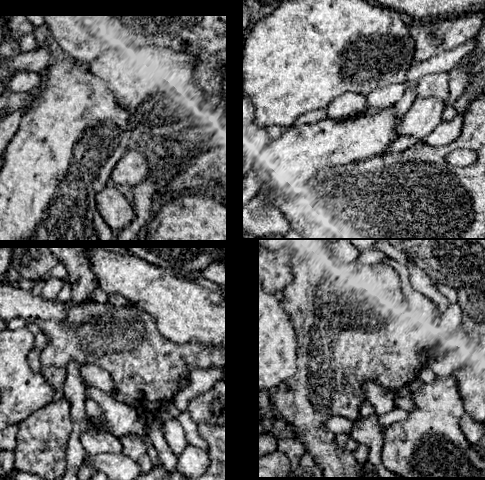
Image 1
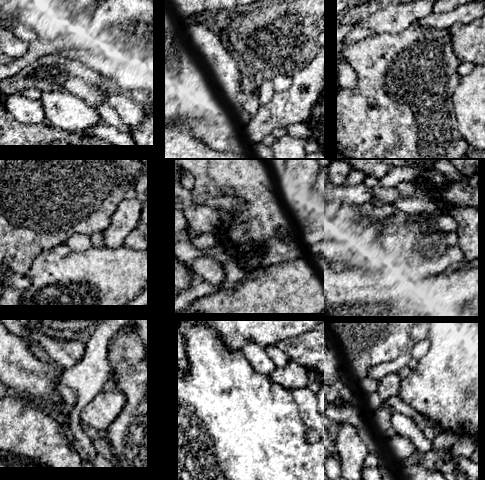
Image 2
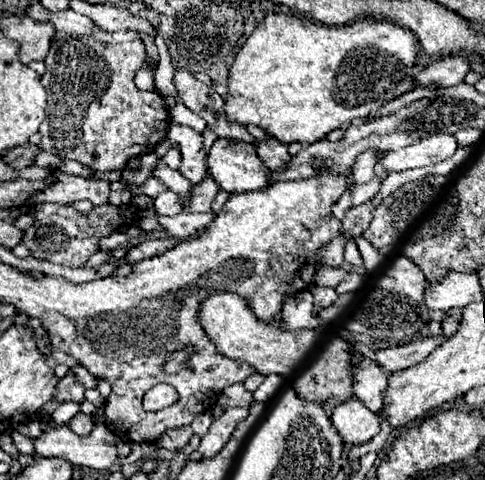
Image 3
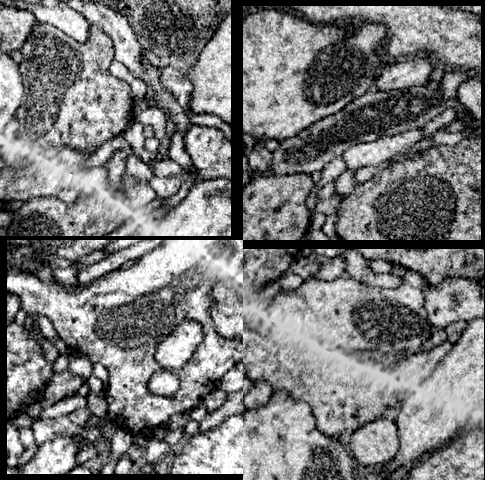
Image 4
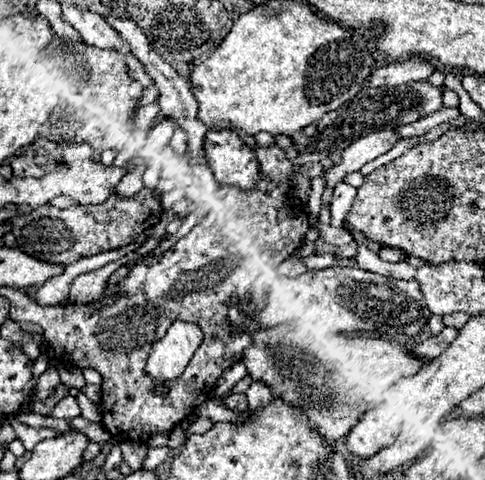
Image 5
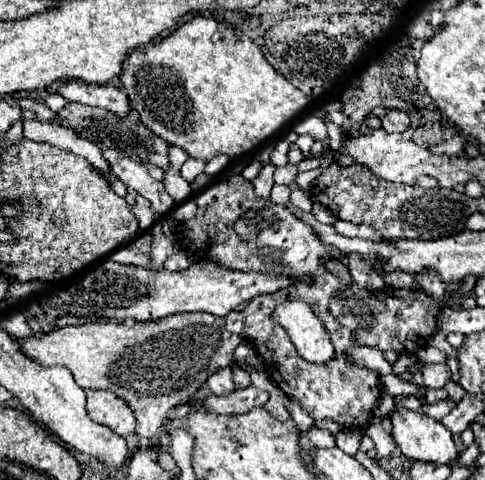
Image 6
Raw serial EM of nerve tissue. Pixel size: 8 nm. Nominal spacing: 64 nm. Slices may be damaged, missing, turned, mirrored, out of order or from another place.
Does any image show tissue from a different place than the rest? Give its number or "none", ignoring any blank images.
none

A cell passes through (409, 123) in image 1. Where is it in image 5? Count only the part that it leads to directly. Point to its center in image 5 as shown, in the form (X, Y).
(359, 153)

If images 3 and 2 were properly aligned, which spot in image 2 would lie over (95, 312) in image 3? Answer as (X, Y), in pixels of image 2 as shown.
(370, 305)

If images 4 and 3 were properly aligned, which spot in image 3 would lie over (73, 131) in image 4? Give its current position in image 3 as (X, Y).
(99, 143)

